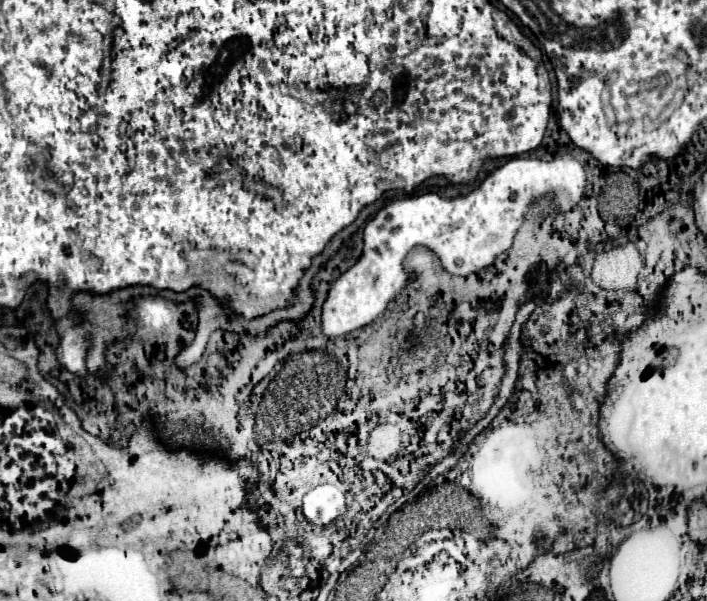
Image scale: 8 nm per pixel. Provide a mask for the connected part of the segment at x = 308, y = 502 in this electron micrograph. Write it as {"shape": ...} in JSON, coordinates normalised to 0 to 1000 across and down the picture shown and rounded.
{"shape":[[[450,807],[430,827],[427,847],[436,870],[461,877],[489,854],[489,824],[470,807]]]}

